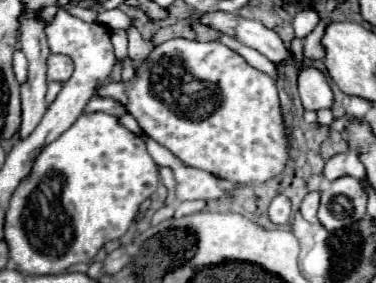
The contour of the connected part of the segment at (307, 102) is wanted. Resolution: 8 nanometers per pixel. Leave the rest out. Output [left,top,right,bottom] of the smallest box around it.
[297,66,333,110]

